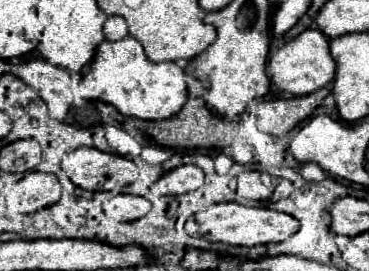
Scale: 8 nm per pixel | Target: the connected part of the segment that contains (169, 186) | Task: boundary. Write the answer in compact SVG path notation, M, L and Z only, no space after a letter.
M180 165L168 171L162 179L152 185L154 193L160 195L184 195L204 185L204 173L198 165Z

